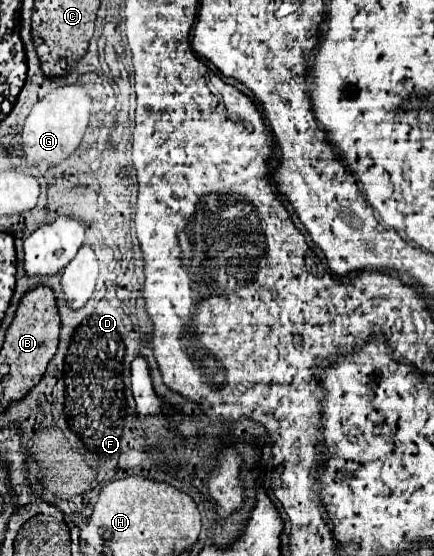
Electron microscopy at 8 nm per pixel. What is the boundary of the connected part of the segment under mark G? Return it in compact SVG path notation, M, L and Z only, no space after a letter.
M79 81L59 85L49 95L39 99L31 109L29 117L25 119L25 125L21 131L21 147L29 163L39 167L51 167L63 161L65 157L69 157L81 143L81 137L87 129L91 103L93 99L89 95L89 87Z

